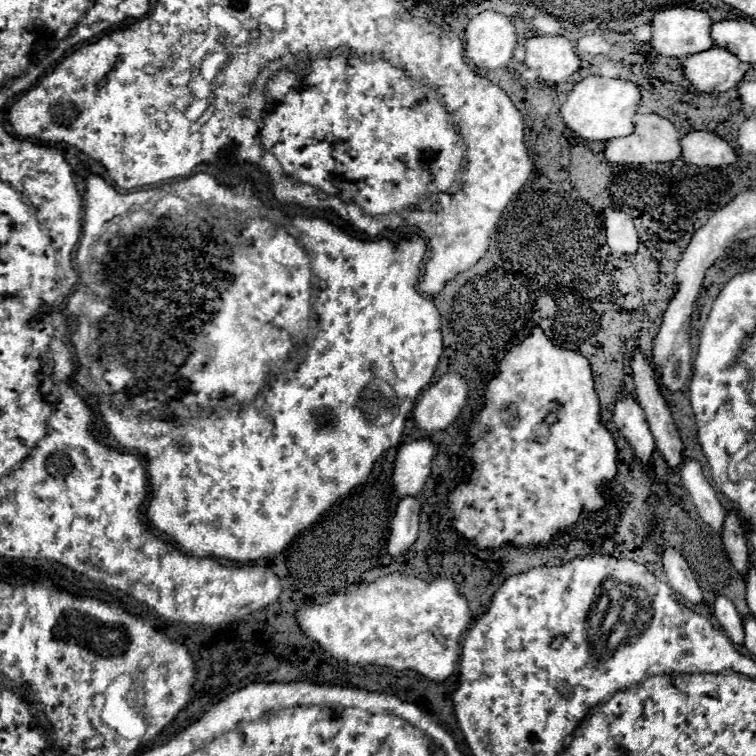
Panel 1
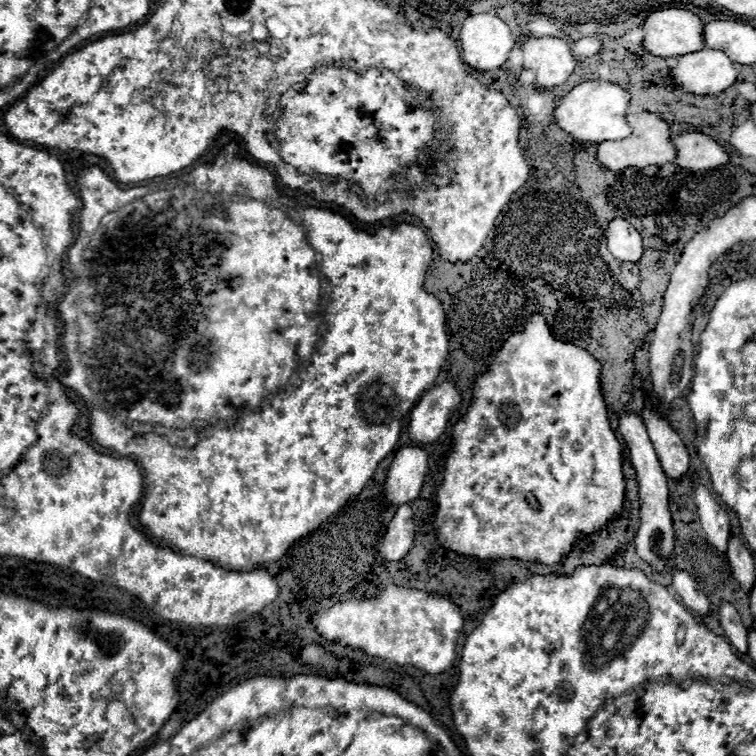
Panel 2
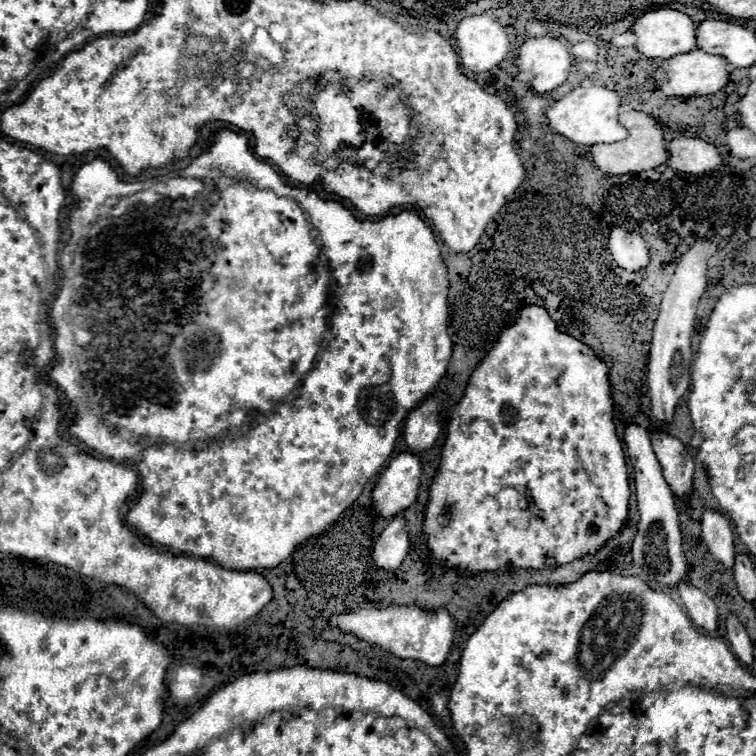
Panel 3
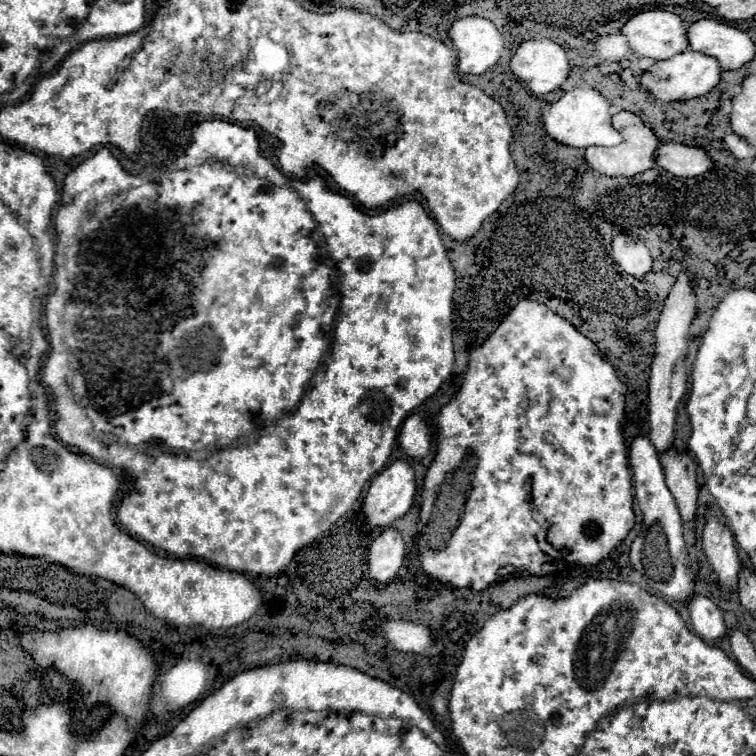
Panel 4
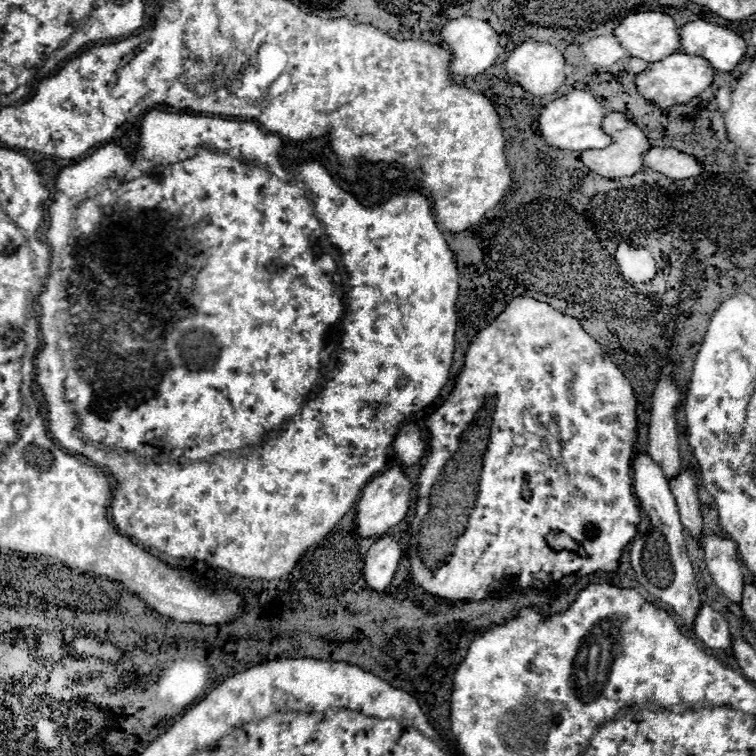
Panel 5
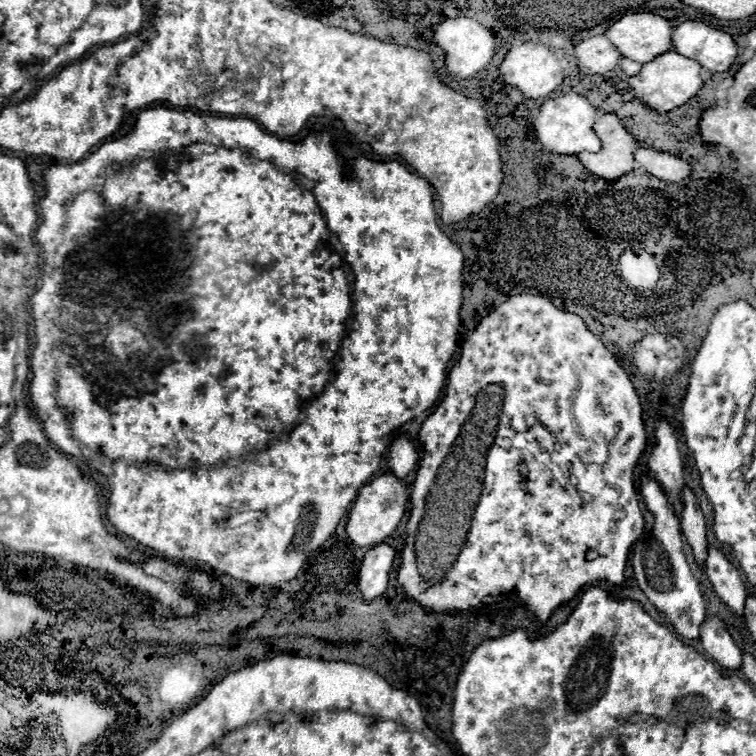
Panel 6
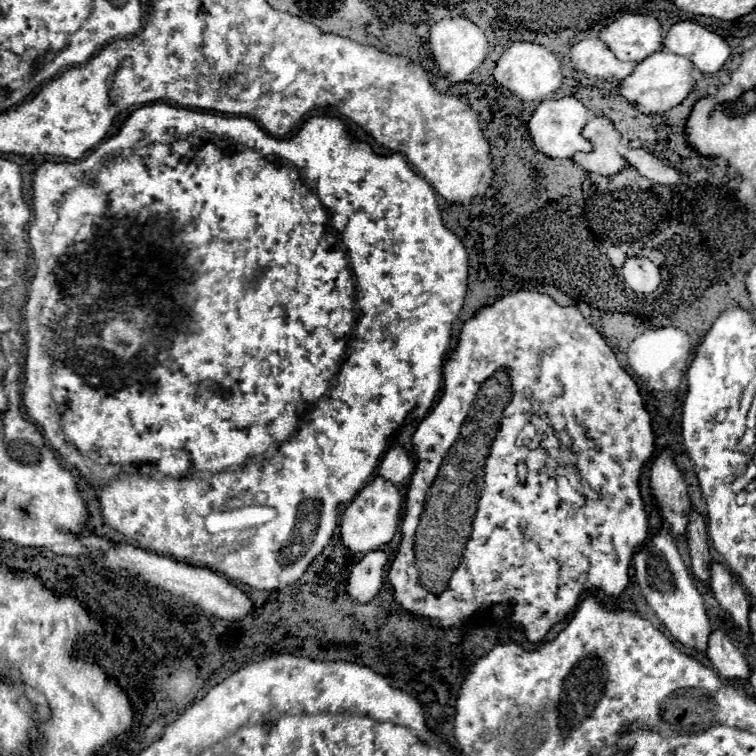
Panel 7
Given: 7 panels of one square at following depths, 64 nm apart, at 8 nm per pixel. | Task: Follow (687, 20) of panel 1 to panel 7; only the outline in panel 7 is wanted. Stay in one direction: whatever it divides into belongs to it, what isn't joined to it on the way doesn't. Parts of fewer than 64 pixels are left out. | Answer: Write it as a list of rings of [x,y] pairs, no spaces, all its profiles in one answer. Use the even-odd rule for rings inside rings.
[[[628,14],[600,30],[598,38],[614,52],[620,62],[640,62],[662,50],[664,32],[652,16]]]

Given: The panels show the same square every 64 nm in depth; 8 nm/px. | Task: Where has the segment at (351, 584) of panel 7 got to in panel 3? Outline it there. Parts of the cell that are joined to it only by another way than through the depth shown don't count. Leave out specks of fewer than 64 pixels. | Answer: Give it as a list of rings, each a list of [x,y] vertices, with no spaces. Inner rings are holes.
[[[398,514],[374,544],[374,552],[372,552],[374,566],[382,572],[392,572],[400,568],[406,554],[408,554],[408,532],[402,514]]]

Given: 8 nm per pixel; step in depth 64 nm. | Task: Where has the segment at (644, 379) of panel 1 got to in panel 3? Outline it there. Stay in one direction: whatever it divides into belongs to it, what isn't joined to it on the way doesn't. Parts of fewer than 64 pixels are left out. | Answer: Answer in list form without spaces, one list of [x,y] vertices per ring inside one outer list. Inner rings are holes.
[[[652,430],[650,436],[668,486],[672,486],[676,496],[690,498],[694,492],[694,458],[678,438],[660,434],[658,430]]]

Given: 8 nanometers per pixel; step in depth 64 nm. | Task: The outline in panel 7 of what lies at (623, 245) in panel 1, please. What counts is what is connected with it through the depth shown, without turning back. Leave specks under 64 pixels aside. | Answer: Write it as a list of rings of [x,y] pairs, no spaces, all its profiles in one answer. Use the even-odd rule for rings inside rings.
[[[628,258],[622,268],[622,278],[640,294],[652,294],[660,286],[660,272],[648,258]]]

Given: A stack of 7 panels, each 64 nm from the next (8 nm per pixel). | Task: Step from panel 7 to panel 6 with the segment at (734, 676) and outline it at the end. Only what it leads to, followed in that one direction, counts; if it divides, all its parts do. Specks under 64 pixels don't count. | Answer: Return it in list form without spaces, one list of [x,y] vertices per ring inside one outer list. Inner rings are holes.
[[[708,618],[702,628],[702,646],[704,652],[726,672],[734,672],[742,668],[742,652],[734,644],[732,636],[726,630],[726,624],[718,618]]]

